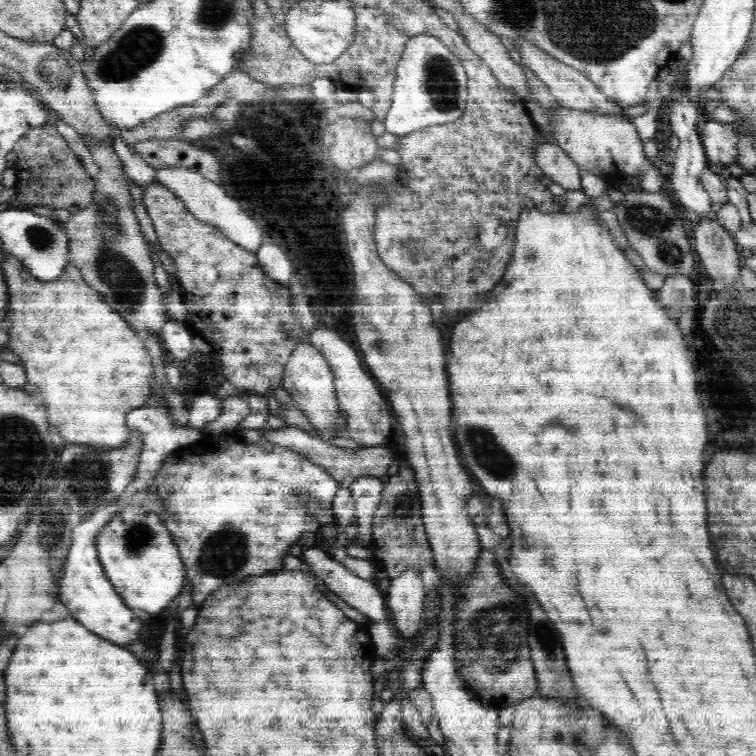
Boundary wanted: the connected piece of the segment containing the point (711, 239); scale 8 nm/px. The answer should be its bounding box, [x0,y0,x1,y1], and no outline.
[691,217,743,286]

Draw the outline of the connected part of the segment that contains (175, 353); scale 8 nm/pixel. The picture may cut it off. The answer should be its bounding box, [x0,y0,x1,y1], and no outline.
[160,319,194,362]

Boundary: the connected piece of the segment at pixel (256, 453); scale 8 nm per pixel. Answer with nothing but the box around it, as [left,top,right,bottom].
[162,440,339,609]

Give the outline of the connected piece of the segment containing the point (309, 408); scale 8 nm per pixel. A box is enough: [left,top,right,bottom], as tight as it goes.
[282,341,337,444]

